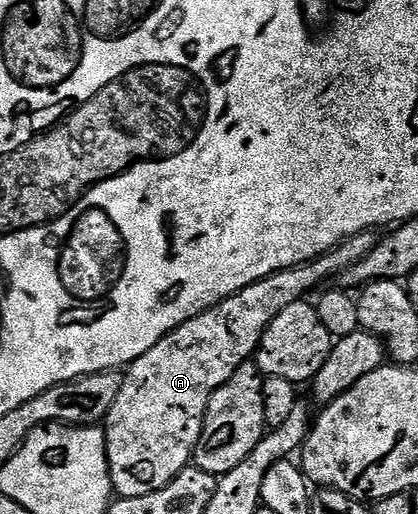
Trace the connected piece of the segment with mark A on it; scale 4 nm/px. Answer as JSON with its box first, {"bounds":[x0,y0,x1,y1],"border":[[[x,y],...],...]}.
{"bounds":[104,231,376,498],"border":[[[373,231],[361,232],[349,236],[332,251],[325,252],[323,256],[317,256],[306,264],[297,264],[295,268],[274,272],[268,278],[240,290],[235,296],[229,296],[216,306],[204,310],[196,318],[184,322],[160,342],[156,342],[152,350],[133,360],[125,369],[120,394],[116,394],[116,402],[112,402],[104,421],[106,457],[114,492],[122,498],[140,498],[168,486],[168,482],[175,480],[194,459],[194,447],[198,445],[211,394],[224,386],[224,382],[232,378],[235,370],[257,353],[260,338],[272,318],[276,318],[276,314],[280,314],[284,306],[303,299],[307,295],[305,292],[312,291],[325,276],[333,277],[350,264],[355,264],[357,260],[367,256],[375,243],[376,236]]]}

